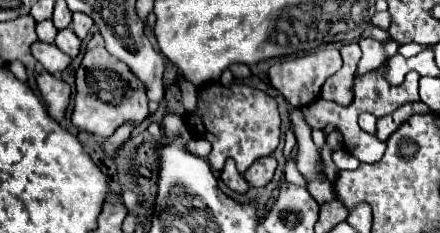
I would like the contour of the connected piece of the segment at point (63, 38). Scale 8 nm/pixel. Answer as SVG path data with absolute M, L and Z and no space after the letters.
M70 27L58 31L56 35L56 47L62 49L66 55L70 57L76 57L78 51L80 51L80 39L74 35L74 31Z

